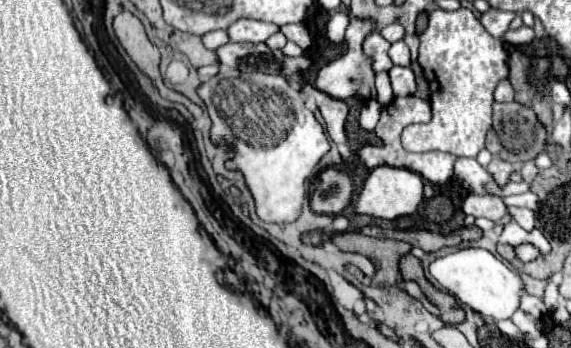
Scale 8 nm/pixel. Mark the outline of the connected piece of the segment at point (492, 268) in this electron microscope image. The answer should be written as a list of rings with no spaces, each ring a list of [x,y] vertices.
[[[467,247],[437,257],[429,263],[429,273],[447,289],[459,303],[471,307],[473,311],[487,315],[491,319],[509,319],[519,307],[519,291],[523,289],[521,279],[495,255],[485,249]]]

